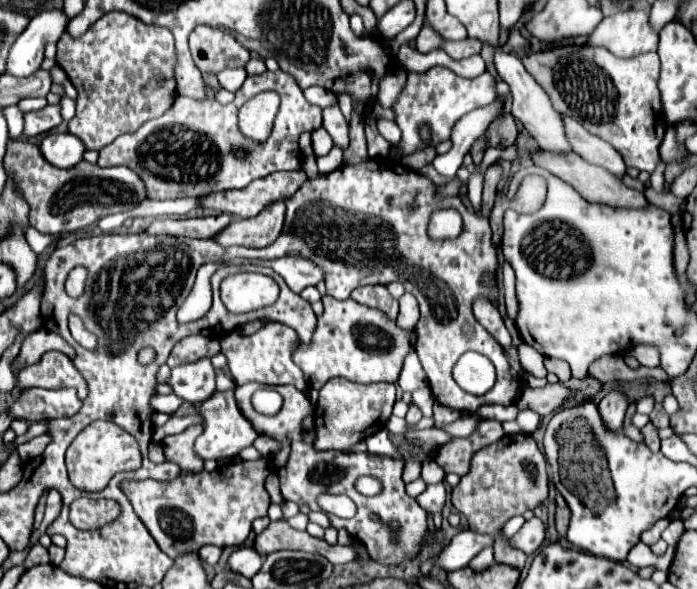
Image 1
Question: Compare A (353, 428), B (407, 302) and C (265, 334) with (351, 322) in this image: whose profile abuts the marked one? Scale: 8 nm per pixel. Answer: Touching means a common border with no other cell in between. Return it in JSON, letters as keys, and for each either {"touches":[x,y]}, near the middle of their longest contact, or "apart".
{"A":{"touches":[355,382]},"B":{"touches":[401,326]},"C":{"touches":[298,367]}}

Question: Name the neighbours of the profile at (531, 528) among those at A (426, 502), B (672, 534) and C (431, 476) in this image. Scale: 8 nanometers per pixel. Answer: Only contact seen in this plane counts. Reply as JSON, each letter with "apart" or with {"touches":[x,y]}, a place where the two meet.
{"A":"apart","B":"apart","C":"apart"}

